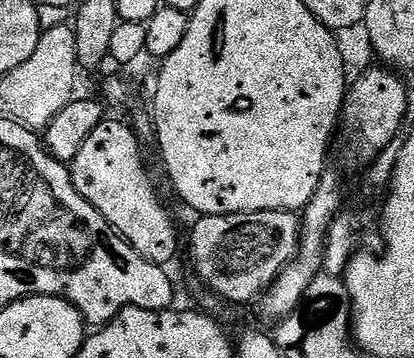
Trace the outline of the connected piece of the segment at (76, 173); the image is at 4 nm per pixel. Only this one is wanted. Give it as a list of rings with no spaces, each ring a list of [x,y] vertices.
[[[104,119],[87,135],[85,146],[77,150],[77,158],[71,161],[71,181],[81,198],[111,223],[130,248],[137,250],[150,264],[167,266],[179,252],[179,232],[151,185],[139,147],[141,141],[134,127],[119,120]]]

